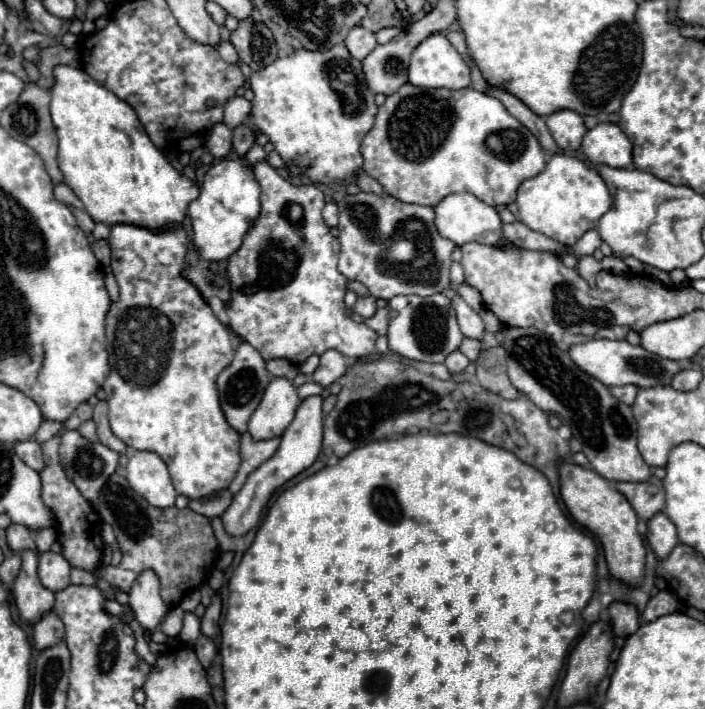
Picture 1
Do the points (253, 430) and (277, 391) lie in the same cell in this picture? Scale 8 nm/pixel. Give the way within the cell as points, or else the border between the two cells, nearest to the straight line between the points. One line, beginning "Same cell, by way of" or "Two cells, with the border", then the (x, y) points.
Same cell, by way of (264, 411)

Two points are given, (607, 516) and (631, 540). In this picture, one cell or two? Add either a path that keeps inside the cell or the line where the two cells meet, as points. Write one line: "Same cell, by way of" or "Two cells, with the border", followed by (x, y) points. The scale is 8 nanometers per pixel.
Same cell, by way of (621, 528)

